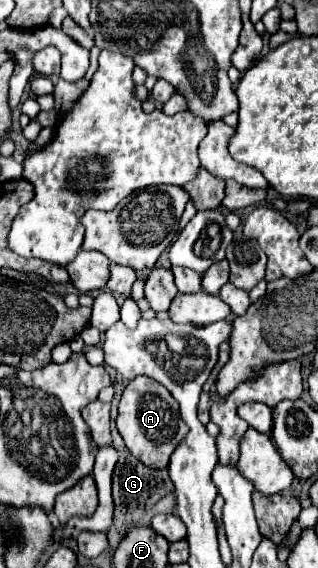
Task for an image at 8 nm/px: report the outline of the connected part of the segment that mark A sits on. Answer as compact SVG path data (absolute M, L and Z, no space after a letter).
M137 376L127 384L121 396L117 430L123 436L129 452L149 468L167 468L175 446L189 432L179 416L179 404L175 402L175 398L165 386L147 376Z

